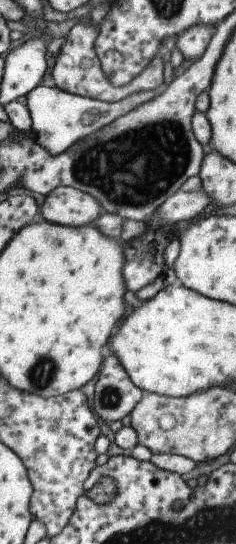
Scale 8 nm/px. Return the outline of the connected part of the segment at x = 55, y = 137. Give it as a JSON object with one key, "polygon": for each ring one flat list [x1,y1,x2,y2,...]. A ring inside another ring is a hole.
{"polygon":[[162,81,157,88,127,95,114,103,102,103,79,95,72,95,55,86,39,84,24,94,25,106,30,114,30,134,36,144,39,143,39,146,42,146,49,154,59,154,75,141,80,141,84,136,97,132,134,106,151,100,159,92,163,92,165,87,168,87,168,84]]}

